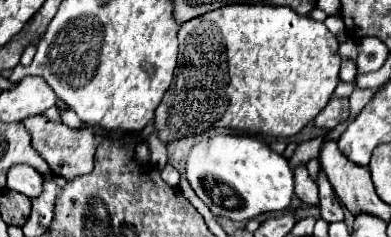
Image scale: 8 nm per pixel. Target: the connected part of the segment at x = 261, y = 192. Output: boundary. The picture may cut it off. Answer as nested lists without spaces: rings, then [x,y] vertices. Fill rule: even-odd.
[[[222,133],[196,143],[186,161],[186,179],[190,181],[196,195],[208,205],[208,209],[214,215],[220,215],[232,221],[248,221],[258,217],[260,213],[286,211],[294,197],[294,171],[290,169],[288,159],[284,155],[274,153],[266,143],[248,135]]]

